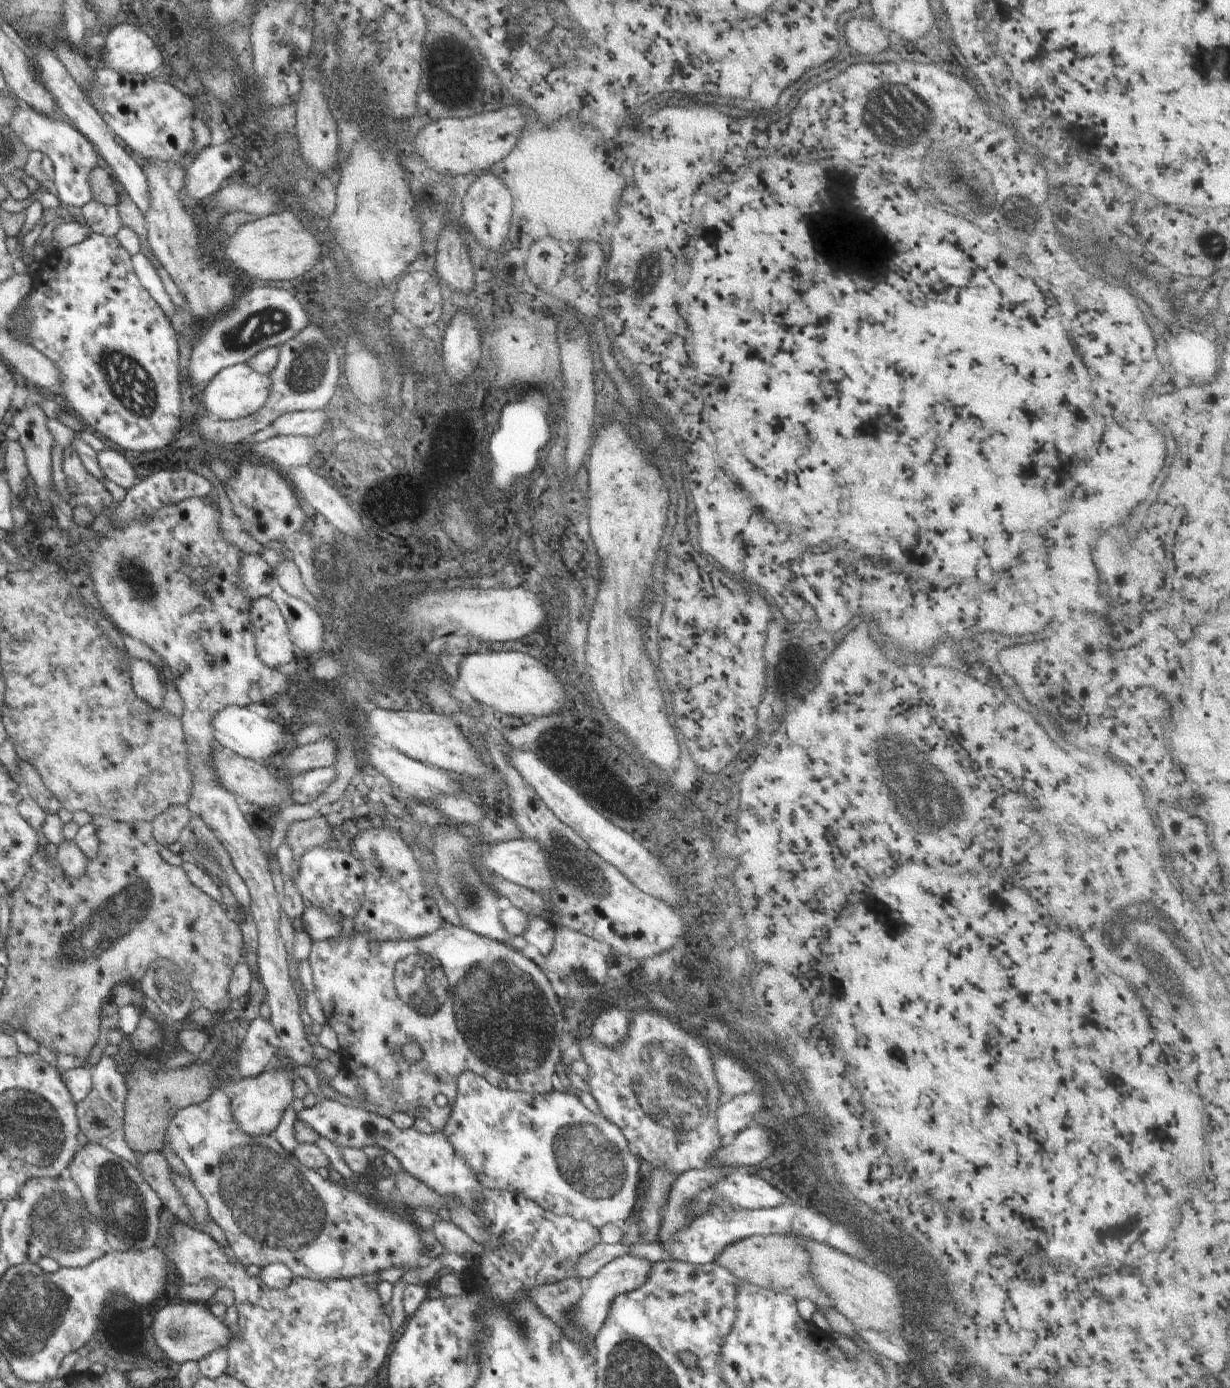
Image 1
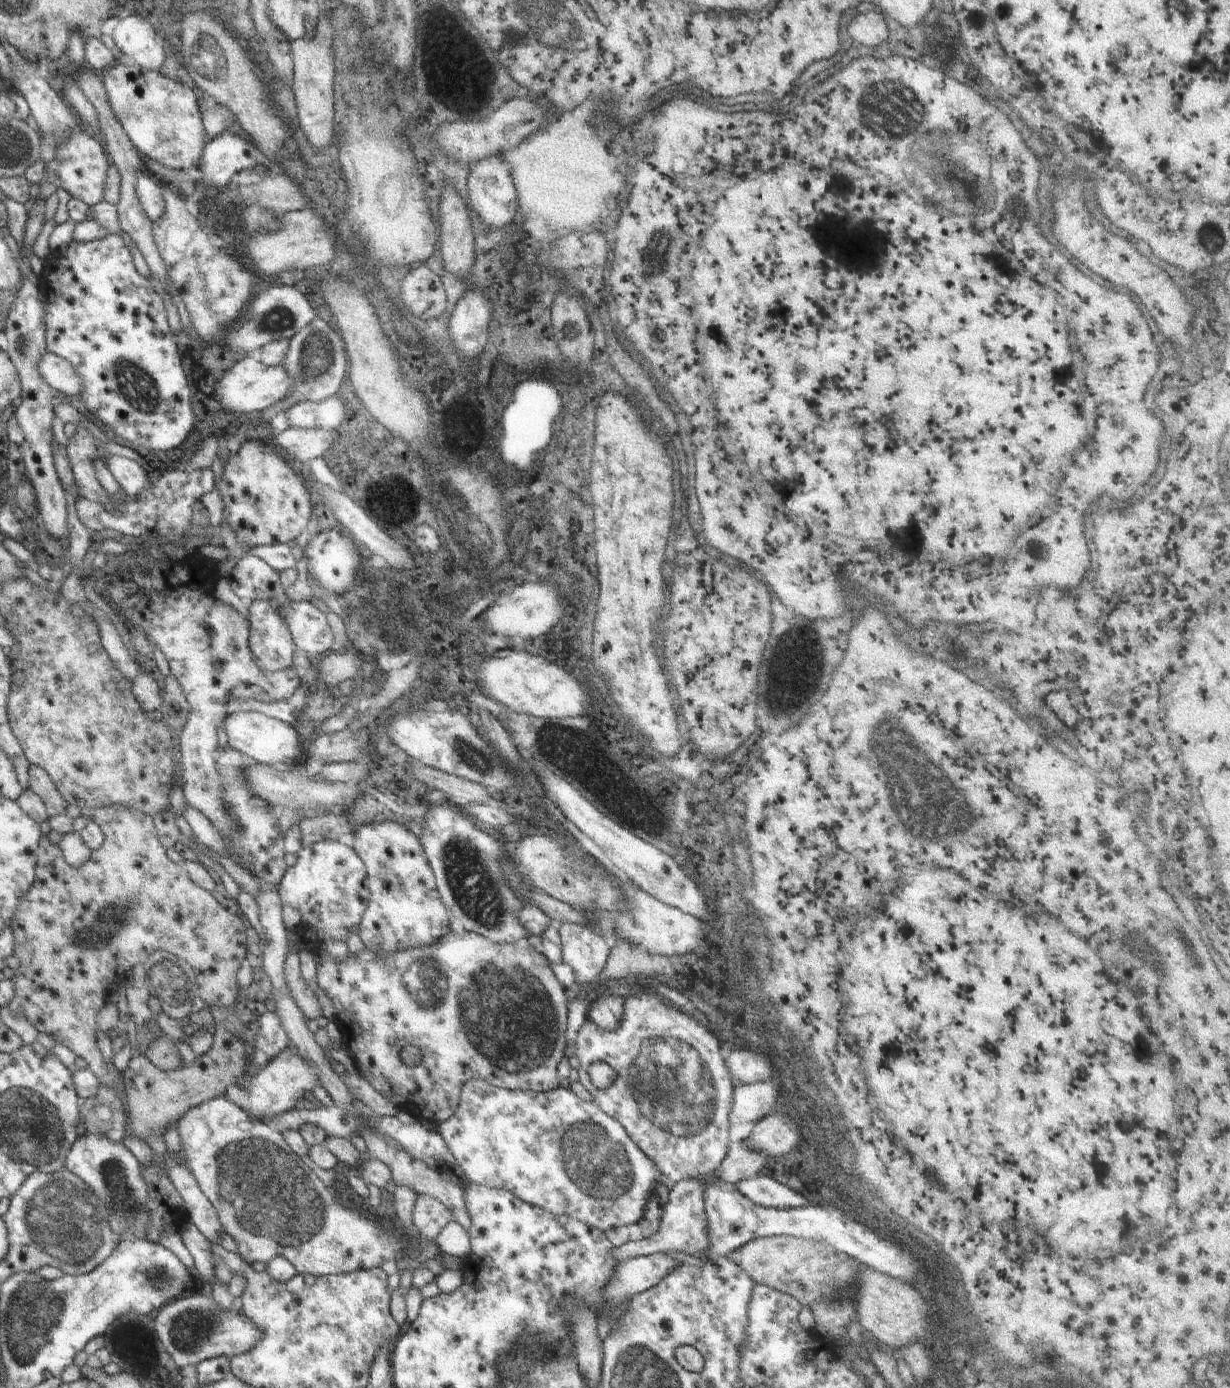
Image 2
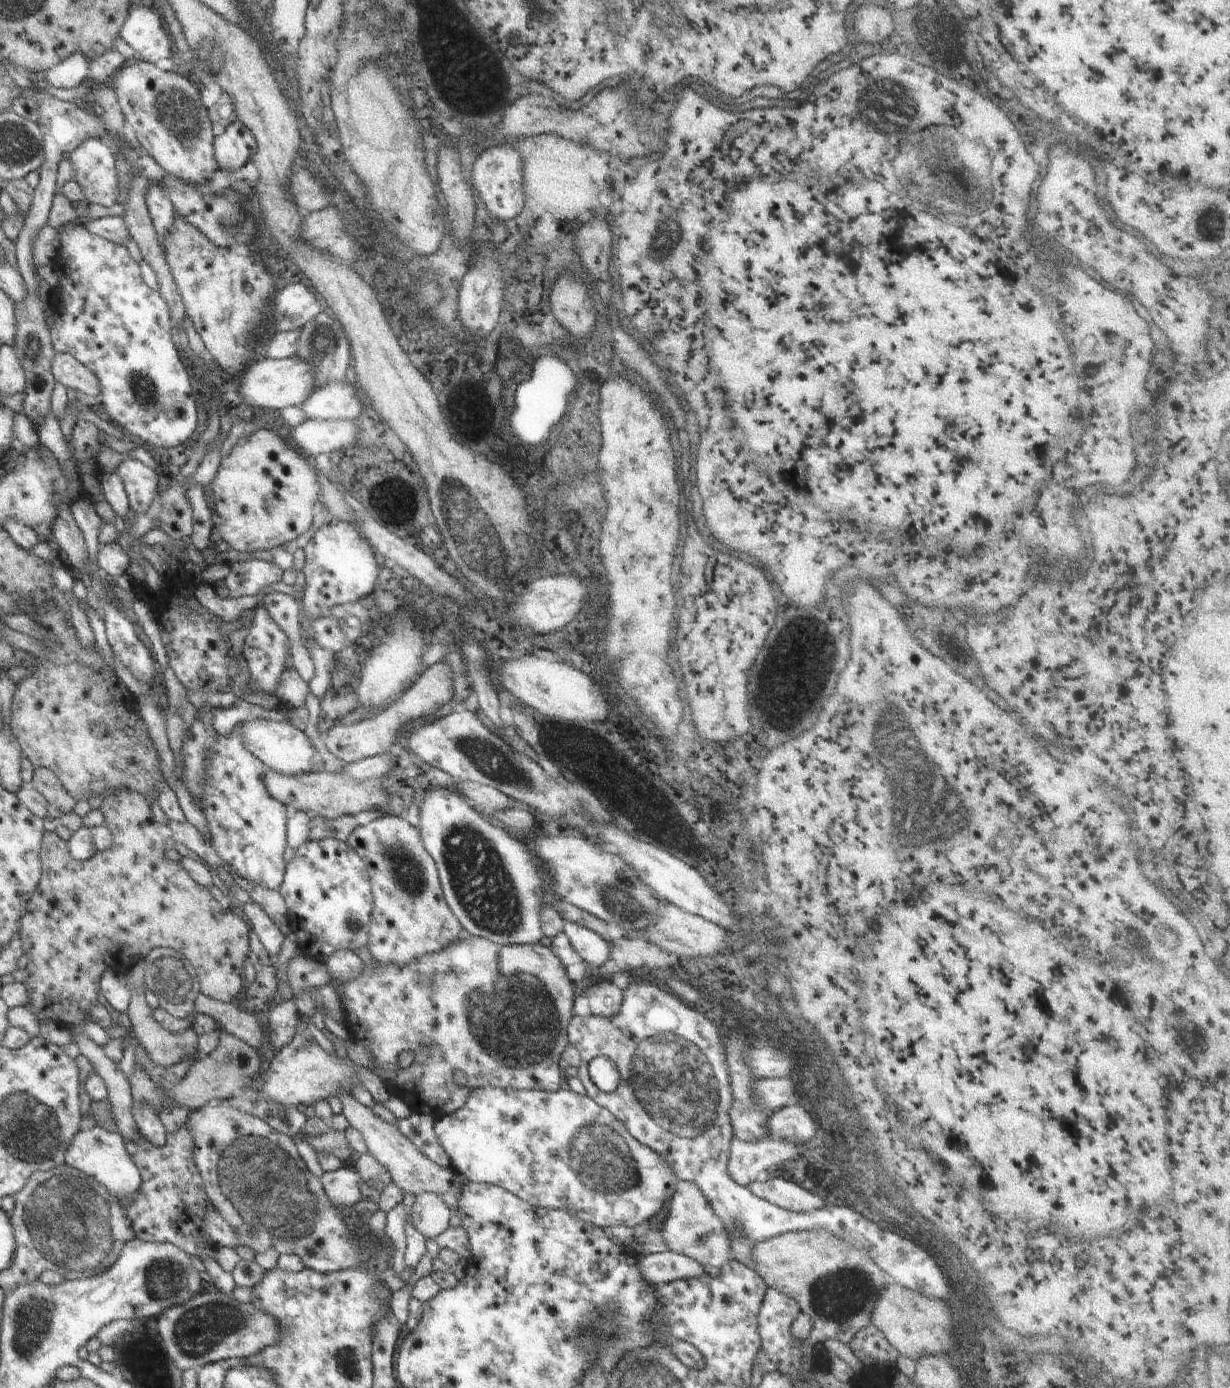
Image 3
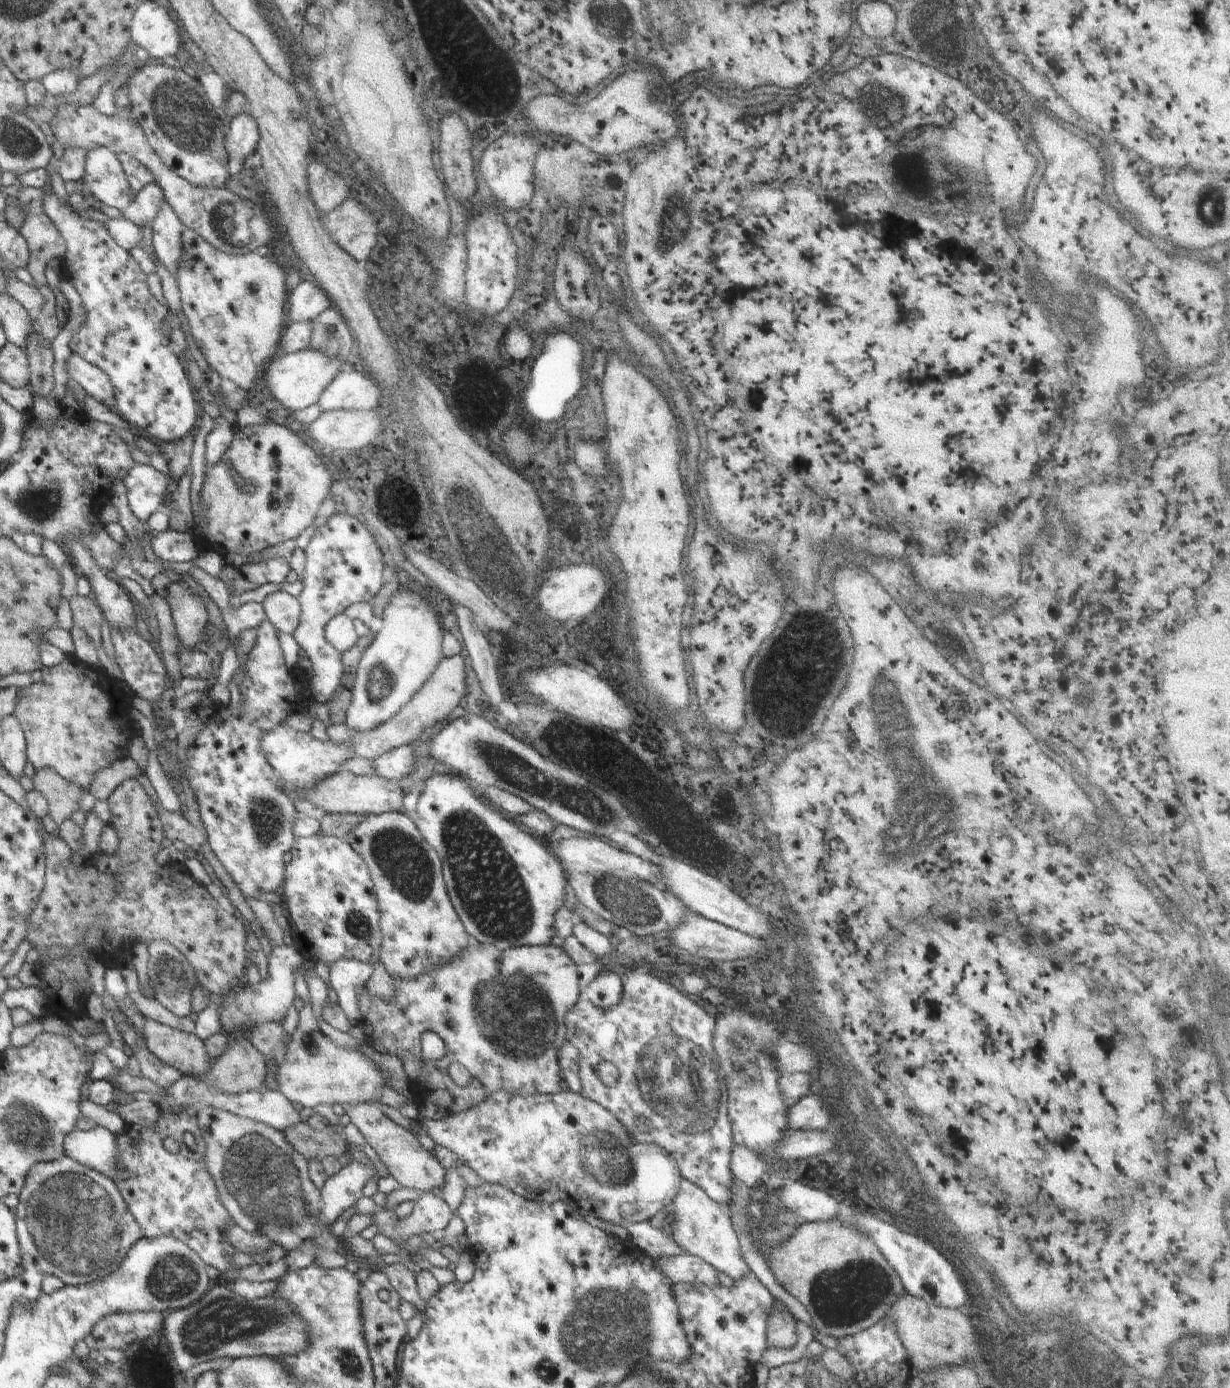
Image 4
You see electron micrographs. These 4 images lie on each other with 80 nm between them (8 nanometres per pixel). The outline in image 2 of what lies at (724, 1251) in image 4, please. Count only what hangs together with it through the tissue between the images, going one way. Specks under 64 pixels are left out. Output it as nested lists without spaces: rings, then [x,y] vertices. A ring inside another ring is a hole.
[[[701,1179],[677,1180],[676,1186],[669,1192],[669,1200],[663,1212],[656,1232],[640,1241],[629,1241],[619,1247],[614,1247],[613,1255],[624,1262],[636,1257],[648,1256],[654,1253],[680,1252],[706,1262],[707,1251],[711,1248],[708,1217],[705,1211],[704,1188]]]

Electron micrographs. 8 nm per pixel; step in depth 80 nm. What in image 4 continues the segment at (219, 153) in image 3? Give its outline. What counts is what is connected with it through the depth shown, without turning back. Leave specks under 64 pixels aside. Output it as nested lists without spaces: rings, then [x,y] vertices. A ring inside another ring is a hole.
[[[243,111],[231,118],[224,140],[229,160],[236,155],[244,158],[252,157],[252,152],[256,151],[259,138],[258,123],[251,114]]]

